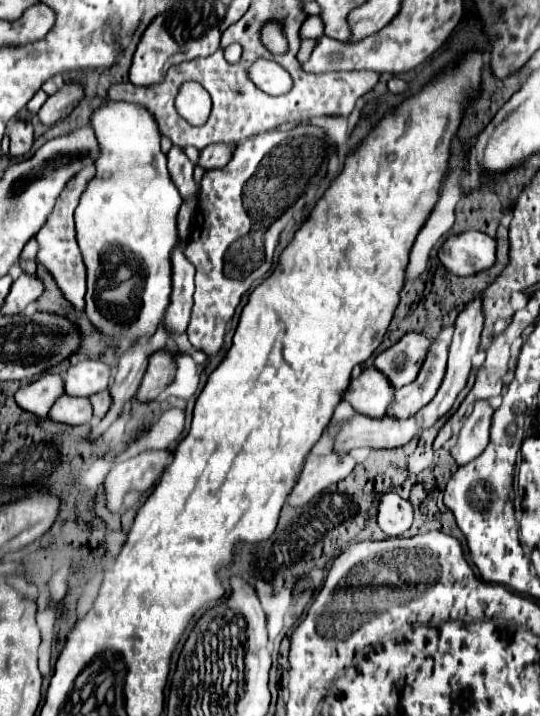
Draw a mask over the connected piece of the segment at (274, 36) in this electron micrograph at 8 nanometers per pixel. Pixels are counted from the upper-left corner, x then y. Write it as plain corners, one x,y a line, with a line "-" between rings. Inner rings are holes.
269,24
263,28
263,42
271,50
285,50
287,48
285,38
283,38
279,26
275,26
275,24

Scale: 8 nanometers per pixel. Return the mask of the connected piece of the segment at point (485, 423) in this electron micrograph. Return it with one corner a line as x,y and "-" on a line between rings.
477,400
471,416
463,424
457,444
451,450
451,456
459,466
469,464
475,460
489,444
489,430
491,430
491,418
495,408
487,400

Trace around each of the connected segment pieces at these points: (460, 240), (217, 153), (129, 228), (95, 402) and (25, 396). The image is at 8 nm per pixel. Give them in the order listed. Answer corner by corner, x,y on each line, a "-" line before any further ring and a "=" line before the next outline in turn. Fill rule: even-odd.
469,230
459,236
447,238
443,248
439,250
439,260
449,272
457,276
469,276
491,268
495,264
495,254
495,238
485,232
=
209,144
207,148
201,150
199,162
197,166
205,168
205,170
213,170
213,168
223,168
229,158
231,158
231,150
233,146
221,146
221,144
=
109,102
109,104
103,104
103,106
99,106
99,108
97,108
97,110
95,110
95,112
93,112
93,116
91,116
91,122
93,122
93,126
95,126
95,136
97,136
97,138
99,138
99,146
101,146
101,154
99,154
99,162
95,162
95,166
97,166
97,174
95,174
95,178
93,178
93,182
89,182
89,186
87,186
87,190
85,190
85,192
83,192
83,198
81,198
81,202
79,202
79,206
77,206
77,210
75,210
75,224
77,224
77,242
79,242
79,248
81,248
81,254
83,254
83,260
85,260
85,266
87,266
87,294
85,294
85,314
87,314
87,318
89,318
89,322
91,322
91,324
93,324
93,328
95,328
95,330
97,330
97,332
99,332
99,334
101,334
101,338
103,338
103,340
105,340
105,346
107,346
107,348
111,348
111,346
117,346
117,344
125,344
125,346
127,346
127,344
137,344
137,342
141,342
141,340
143,340
143,338
151,338
151,336
153,336
153,334
155,334
155,332
157,332
157,328
159,328
159,326
161,326
161,322
163,322
163,316
165,316
165,312
167,312
167,306
169,306
169,302
171,302
171,250
173,250
173,248
175,248
175,244
177,244
177,226
175,226
175,218
177,218
177,212
179,212
179,206
181,206
181,204
183,204
183,198
181,198
181,194
179,194
179,190
177,190
177,188
175,188
175,184
173,184
173,182
171,182
171,178
169,178
169,172
167,172
167,156
165,156
165,154
163,154
163,152
161,152
161,148
159,148
159,138
161,138
161,134
159,134
159,128
157,128
157,126
155,126
155,120
153,120
153,118
151,118
151,114
149,114
149,112
147,112
147,110
143,110
143,106
141,106
141,108
139,108
139,106
135,106
135,104
129,104
129,102
-
111,248
119,248
119,250
121,250
121,252
123,252
123,254
127,254
127,256
131,256
131,258
135,258
135,262
137,262
137,264
139,264
139,268
141,268
141,270
143,270
143,282
137,282
137,284
141,284
141,286
139,286
139,290
137,290
137,288
133,288
133,286
131,286
131,282
109,282
109,280
107,280
107,276
105,276
105,270
103,270
103,254
107,254
107,252
109,252
109,250
111,250
=
107,390
97,392
97,394
91,394
89,400
91,400
91,406
93,406
95,418
101,418
109,410
109,406
111,406
111,396
109,396
=
43,374
35,382
29,382
25,386
19,386
15,392
15,402
35,414
35,416
47,416
47,410
51,408
51,402
63,394
63,380
59,374

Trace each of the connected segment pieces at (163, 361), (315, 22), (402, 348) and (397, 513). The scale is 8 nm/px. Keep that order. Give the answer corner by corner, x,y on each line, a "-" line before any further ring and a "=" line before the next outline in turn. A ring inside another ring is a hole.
163,350
153,352
149,356
149,364
147,364
145,376
139,384
135,398
139,402
155,400
173,382
175,370
177,370
177,358
175,358
175,362
171,362
171,358
167,358
167,354
163,354
=
310,15
305,22
303,22
303,26
301,26
301,30
299,30
299,36
301,36
301,40
305,40
305,38
319,38
319,36
324,35
324,24
319,15
=
409,332
395,346
375,358
375,368
387,374
395,388
411,384
429,354
429,346
431,340
425,334
=
395,492
383,496
377,522
387,536
403,536
413,526
413,518
413,504
409,500

